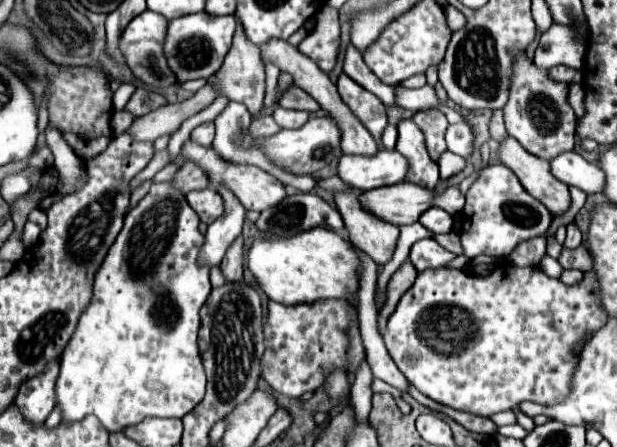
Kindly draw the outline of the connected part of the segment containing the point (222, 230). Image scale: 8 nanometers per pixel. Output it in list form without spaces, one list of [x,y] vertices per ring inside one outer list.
[[[219,186],[217,192],[223,198],[225,212],[207,228],[205,244],[201,250],[201,262],[205,262],[207,266],[215,266],[223,260],[233,238],[237,238],[241,234],[241,228],[245,222],[245,212],[247,212],[231,190],[227,190],[225,186]]]

